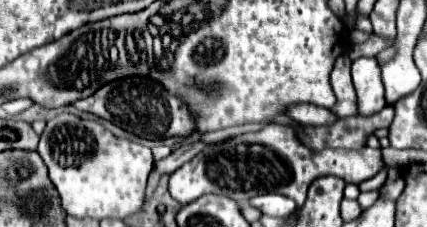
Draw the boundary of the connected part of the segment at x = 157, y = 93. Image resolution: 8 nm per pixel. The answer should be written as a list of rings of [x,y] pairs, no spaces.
[[[126,77],[116,79],[108,85],[102,85],[96,93],[92,93],[86,99],[80,99],[74,103],[76,109],[98,115],[106,121],[112,121],[114,125],[122,127],[124,131],[130,131],[144,139],[166,139],[166,137],[186,137],[194,131],[194,113],[186,107],[186,103],[176,97],[174,93],[166,91],[160,83],[146,79],[146,77]]]

